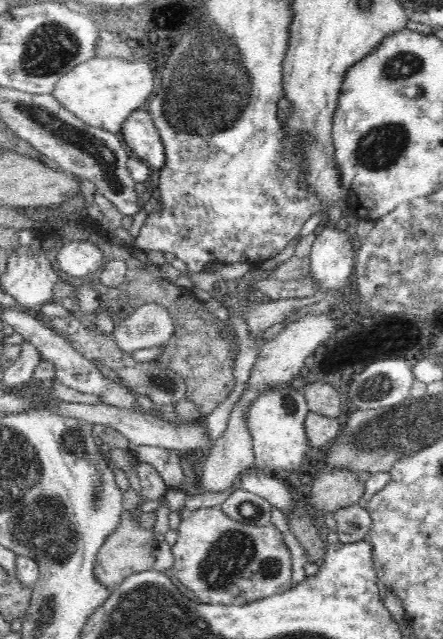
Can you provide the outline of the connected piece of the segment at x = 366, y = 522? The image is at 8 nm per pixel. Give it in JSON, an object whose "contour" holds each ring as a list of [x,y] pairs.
{"contour":[[[358,504],[338,510],[334,514],[334,519],[339,542],[358,542],[368,537],[372,519],[368,510]]]}

